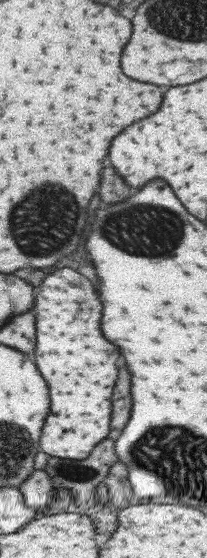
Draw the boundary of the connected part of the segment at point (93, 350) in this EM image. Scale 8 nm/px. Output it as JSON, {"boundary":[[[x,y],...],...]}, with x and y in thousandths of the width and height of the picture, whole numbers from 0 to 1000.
{"boundary":[[[353,480],[246,491],[188,523],[188,627],[208,677],[246,685],[246,756],[208,778],[208,810],[275,821],[401,824],[527,785],[546,763],[546,703],[575,670],[585,627],[488,591],[498,538],[459,509]]]}

